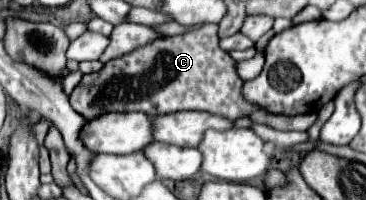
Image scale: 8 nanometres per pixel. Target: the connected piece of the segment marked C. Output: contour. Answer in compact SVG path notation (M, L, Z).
M189 31L175 39L157 39L131 55L109 61L99 73L85 75L71 93L71 107L85 119L95 119L111 111L141 111L157 117L197 109L233 121L257 109L243 99L241 85L235 61L219 47L217 31Z

